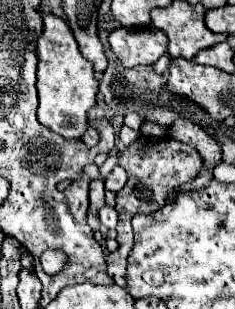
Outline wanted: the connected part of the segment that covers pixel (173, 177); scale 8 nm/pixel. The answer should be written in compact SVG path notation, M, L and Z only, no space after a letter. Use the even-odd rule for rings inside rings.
M139 135L137 141L133 141L129 147L123 149L119 165L127 171L129 179L125 187L117 193L117 243L119 249L107 257L107 275L113 279L113 283L125 287L125 267L127 267L127 255L133 247L133 233L131 233L131 219L137 213L153 213L161 209L167 201L167 195L179 189L183 183L193 181L201 171L201 155L195 147L185 145L173 137L145 137Z

